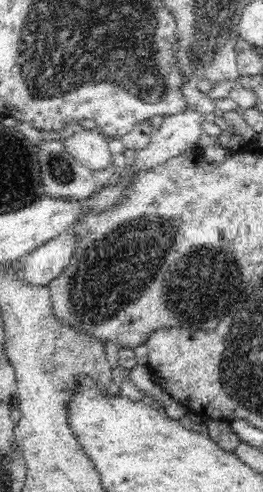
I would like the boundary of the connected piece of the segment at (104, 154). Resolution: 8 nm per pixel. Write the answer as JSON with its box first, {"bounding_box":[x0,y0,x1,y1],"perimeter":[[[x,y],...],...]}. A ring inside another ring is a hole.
{"bounding_box":[63,128,112,172],"perimeter":[[[84,128],[63,139],[66,151],[92,172],[105,170],[112,165],[112,154],[107,145],[109,139],[98,128]]]}

